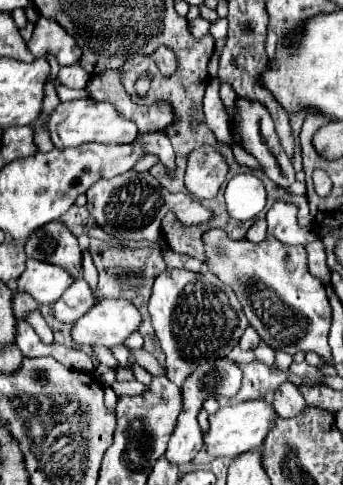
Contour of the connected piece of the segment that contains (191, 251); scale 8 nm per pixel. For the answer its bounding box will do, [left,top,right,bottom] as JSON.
[162,211,206,261]

